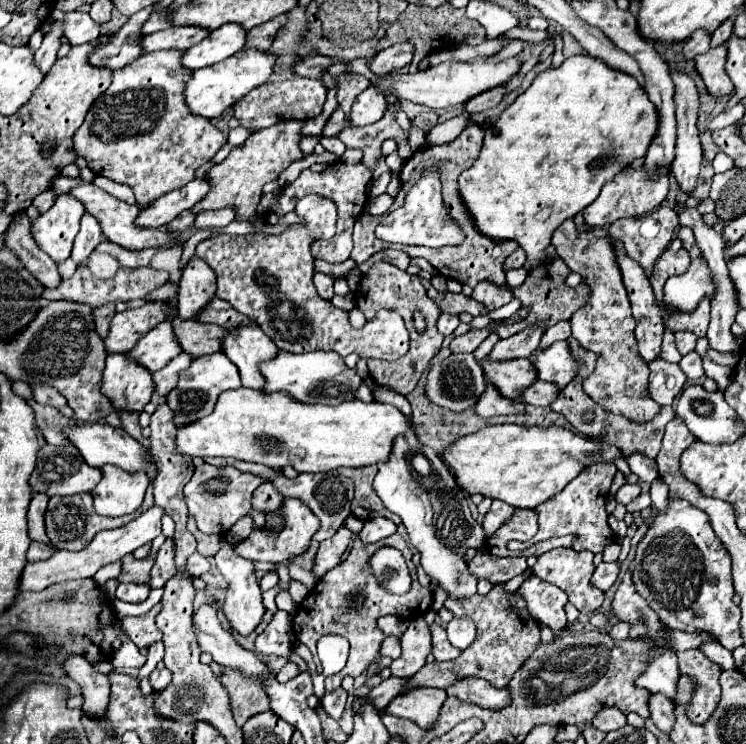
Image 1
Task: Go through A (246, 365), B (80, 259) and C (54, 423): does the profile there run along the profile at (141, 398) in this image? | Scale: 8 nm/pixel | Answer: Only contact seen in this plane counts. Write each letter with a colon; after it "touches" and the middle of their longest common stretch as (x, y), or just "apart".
A: apart
B: apart
C: apart

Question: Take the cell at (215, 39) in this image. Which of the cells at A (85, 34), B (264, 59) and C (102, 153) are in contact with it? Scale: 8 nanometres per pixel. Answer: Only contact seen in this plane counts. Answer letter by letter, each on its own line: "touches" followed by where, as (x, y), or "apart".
A: apart
B: touches (219, 61)
C: touches (183, 65)

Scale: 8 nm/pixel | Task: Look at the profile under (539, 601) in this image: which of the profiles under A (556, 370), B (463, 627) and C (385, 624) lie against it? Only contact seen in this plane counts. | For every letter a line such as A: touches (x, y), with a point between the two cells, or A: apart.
A: apart
B: apart
C: apart

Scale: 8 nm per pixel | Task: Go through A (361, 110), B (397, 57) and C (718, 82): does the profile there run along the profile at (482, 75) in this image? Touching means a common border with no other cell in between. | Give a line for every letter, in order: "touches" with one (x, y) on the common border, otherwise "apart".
A: touches (378, 88)
B: touches (388, 74)
C: apart

